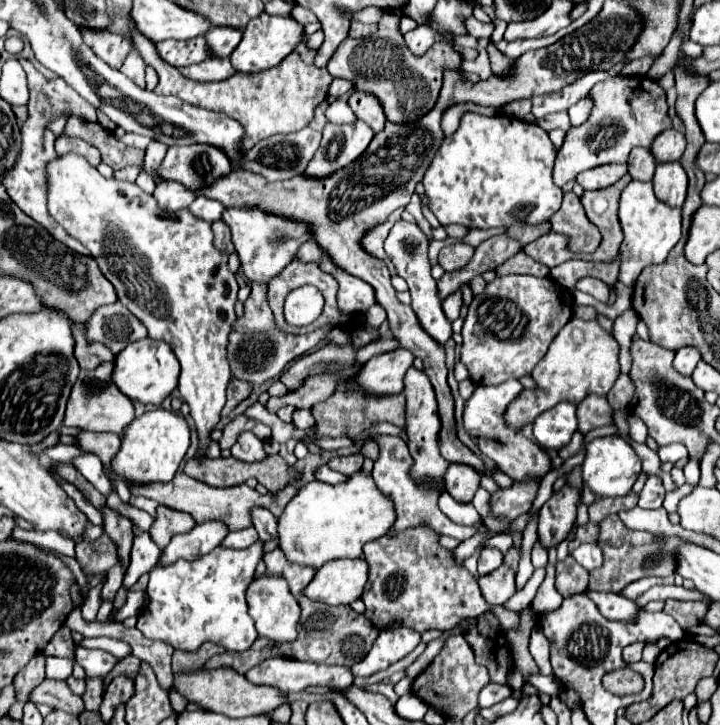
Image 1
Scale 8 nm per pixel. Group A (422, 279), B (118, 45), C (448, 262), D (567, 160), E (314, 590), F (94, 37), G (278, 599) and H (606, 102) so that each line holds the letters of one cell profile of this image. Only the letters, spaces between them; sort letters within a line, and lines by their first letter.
A
B F
C
D H
E
G

